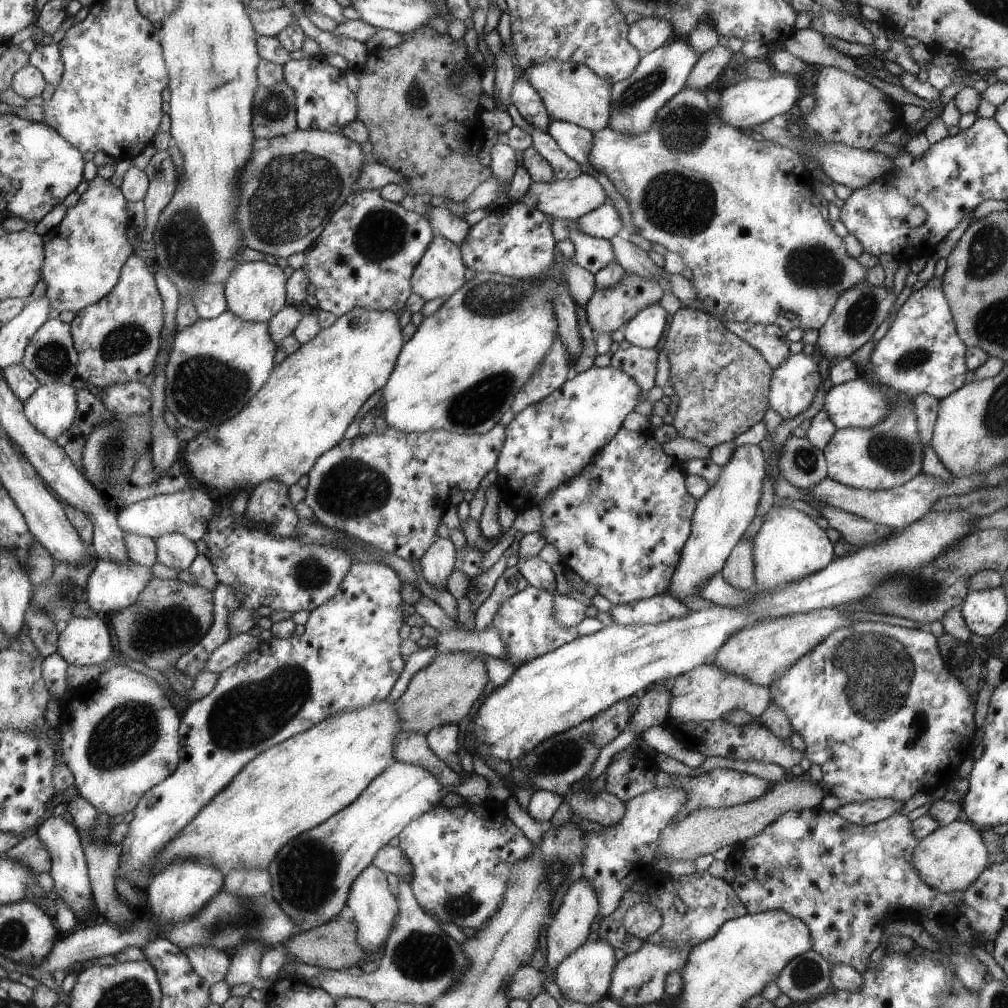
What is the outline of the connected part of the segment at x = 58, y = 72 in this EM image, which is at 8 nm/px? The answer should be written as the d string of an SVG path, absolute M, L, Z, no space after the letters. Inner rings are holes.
M60 44L37 45L31 54L31 64L40 68L47 81L58 88L66 72Z

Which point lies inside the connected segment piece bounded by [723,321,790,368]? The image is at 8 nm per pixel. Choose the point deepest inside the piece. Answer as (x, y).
(771, 340)

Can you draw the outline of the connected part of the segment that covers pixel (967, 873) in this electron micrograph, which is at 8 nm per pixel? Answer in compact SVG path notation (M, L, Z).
M956 819L920 840L915 846L912 862L928 886L943 893L964 892L989 865L988 847L970 821Z

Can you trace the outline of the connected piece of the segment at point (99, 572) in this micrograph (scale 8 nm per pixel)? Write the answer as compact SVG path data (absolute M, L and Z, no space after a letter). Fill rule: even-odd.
M100 559L97 569L89 580L88 602L93 606L96 614L106 617L108 620L123 608L134 604L139 594L143 592L153 578L152 567L139 565L136 561L131 563L117 563L108 559Z

